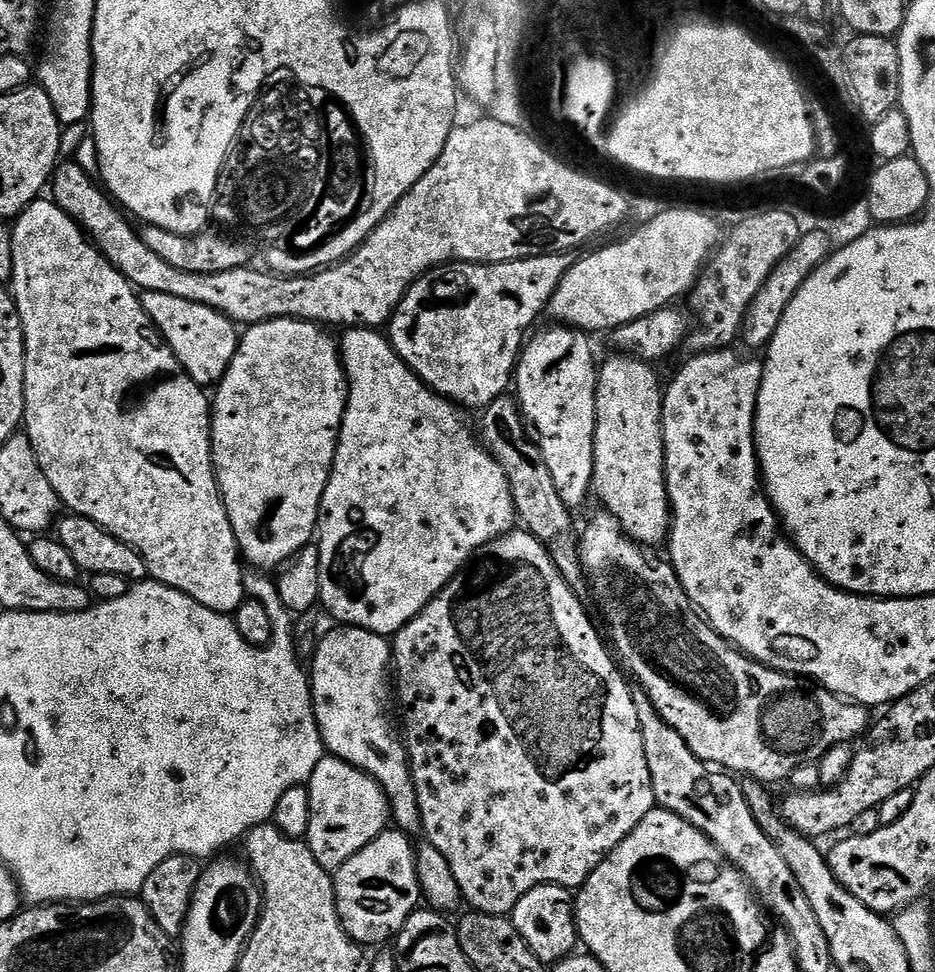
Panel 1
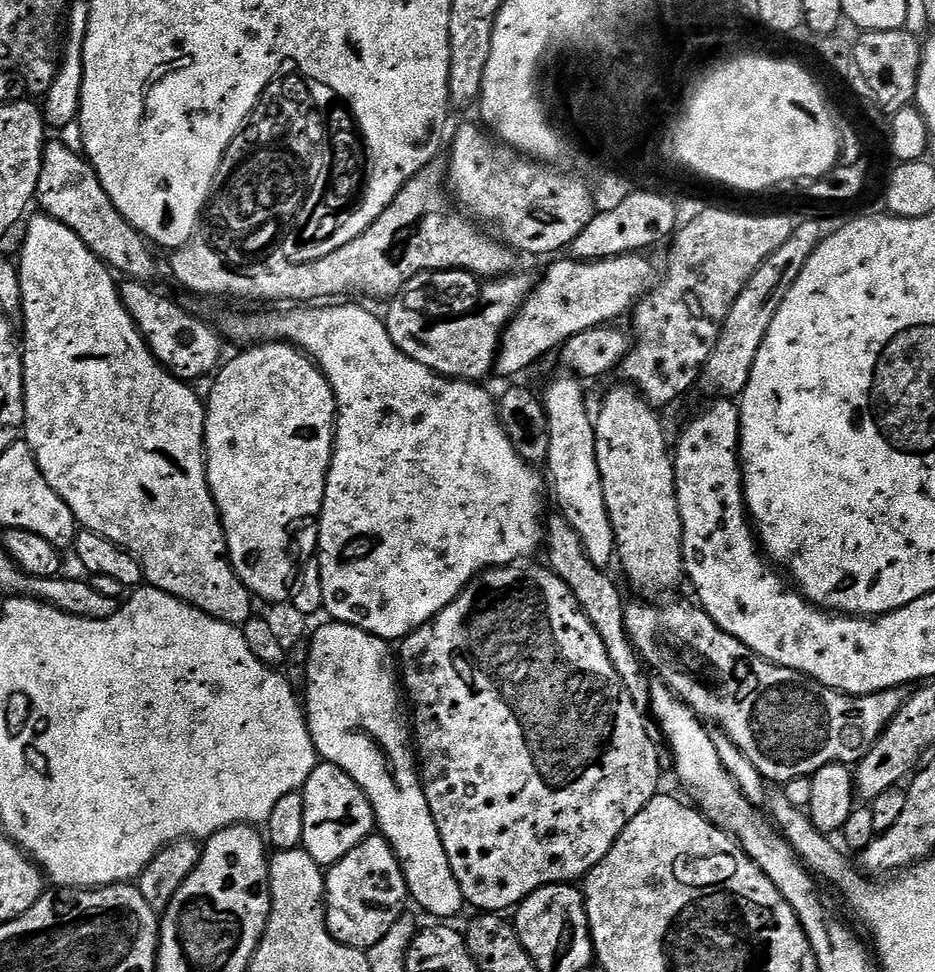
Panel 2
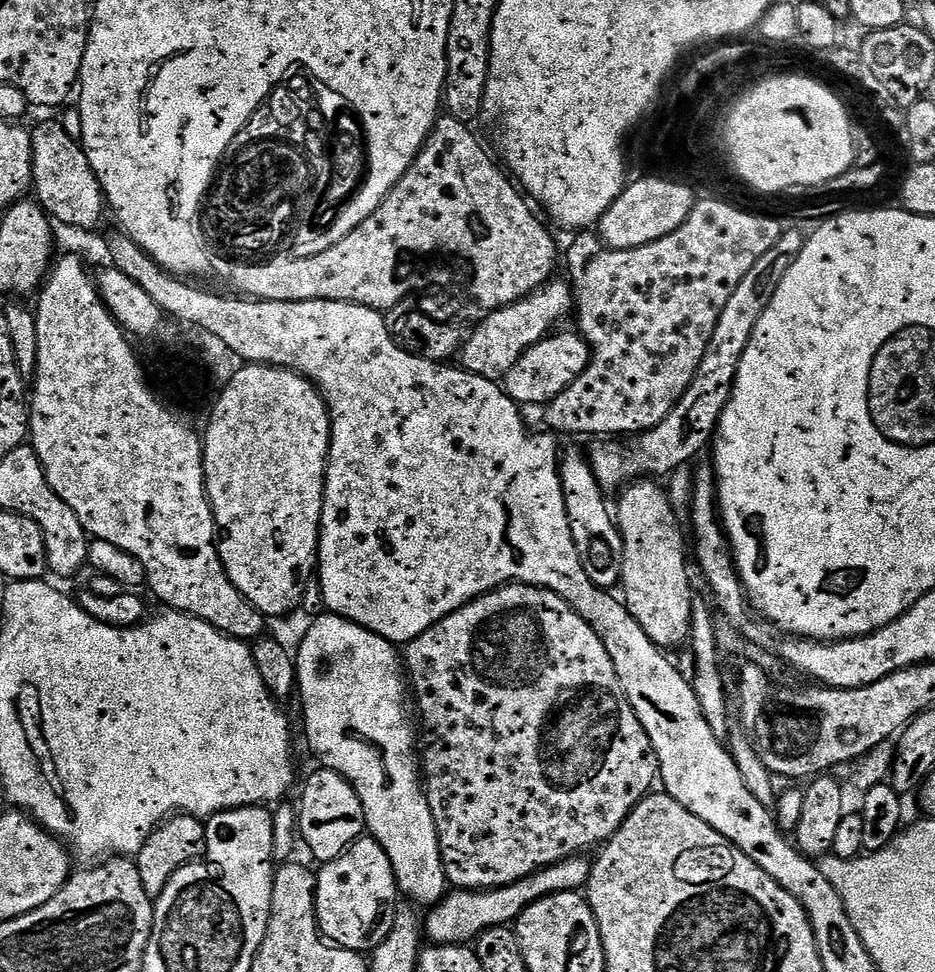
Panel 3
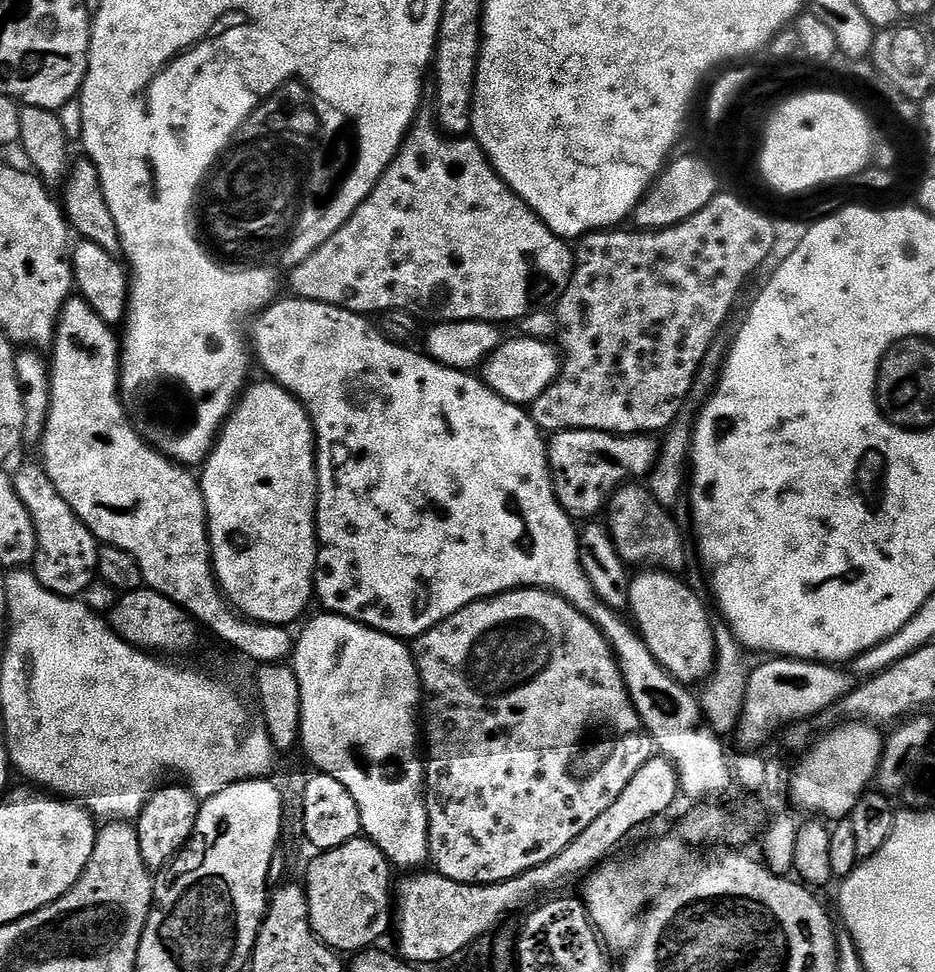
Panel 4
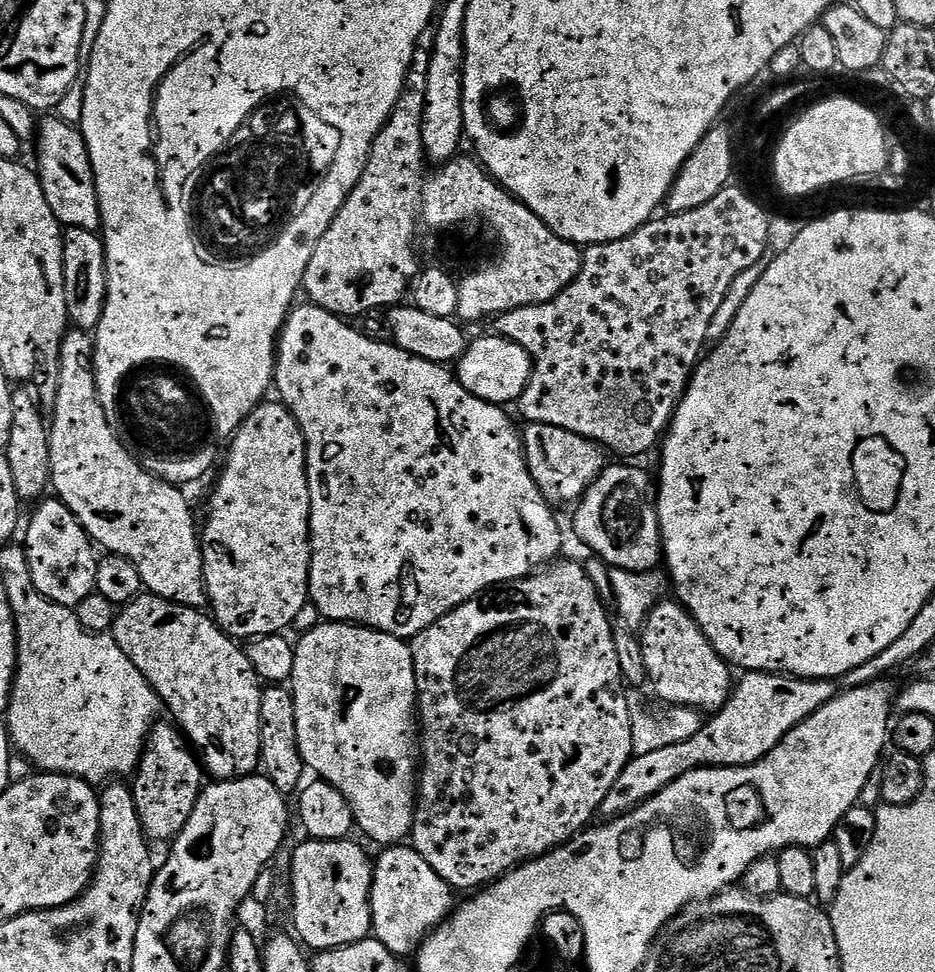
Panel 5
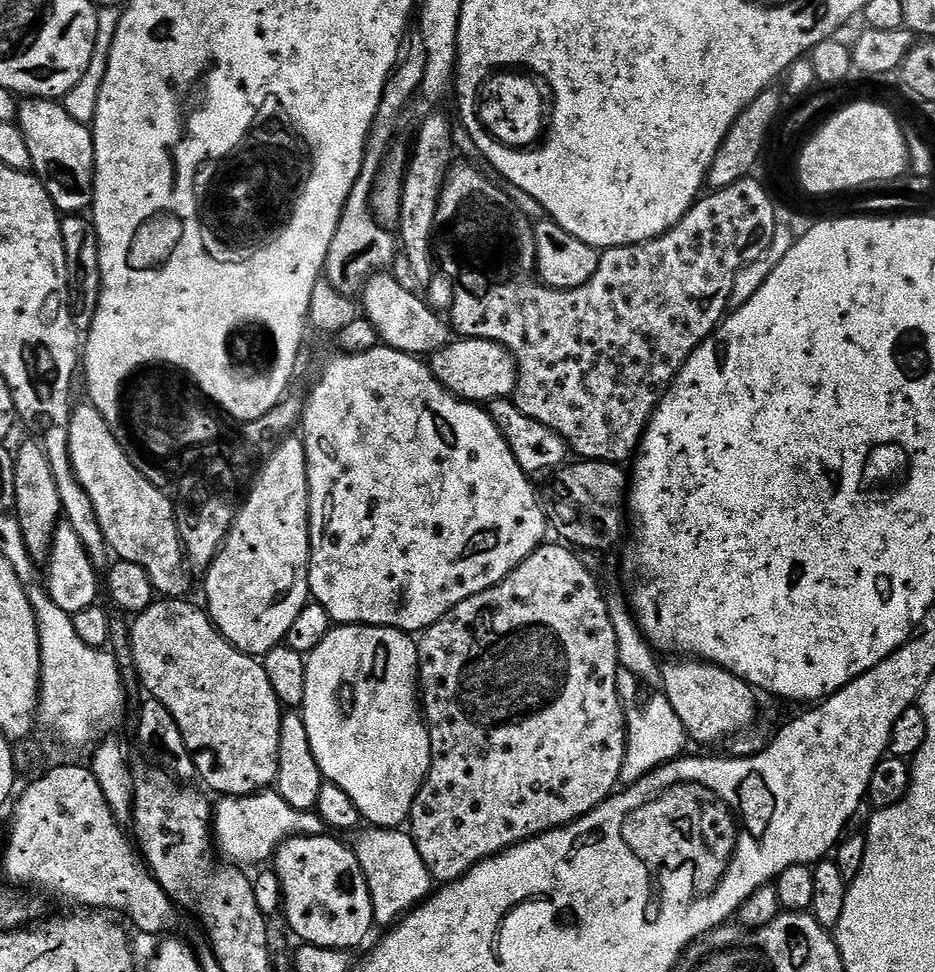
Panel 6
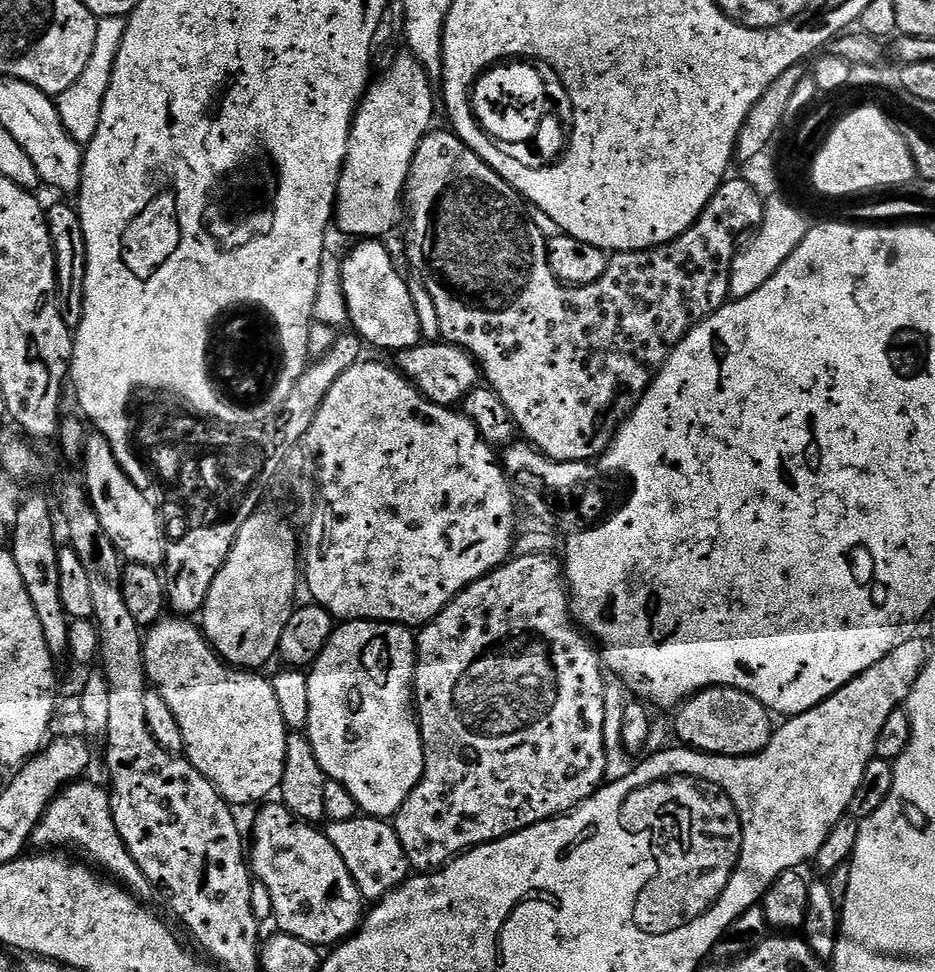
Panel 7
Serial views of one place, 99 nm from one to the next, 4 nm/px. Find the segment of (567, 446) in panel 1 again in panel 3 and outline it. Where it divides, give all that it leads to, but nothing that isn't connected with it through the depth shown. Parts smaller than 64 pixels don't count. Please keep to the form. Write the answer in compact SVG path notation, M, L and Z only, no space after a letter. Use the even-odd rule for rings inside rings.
M583 451L563 453L560 481L570 518L570 530L574 534L578 554L586 566L586 574L590 574L590 582L605 590L615 589L622 578L624 539L616 526L613 509L610 504L608 508L607 502L604 501L607 500L606 493L600 489L598 478Z

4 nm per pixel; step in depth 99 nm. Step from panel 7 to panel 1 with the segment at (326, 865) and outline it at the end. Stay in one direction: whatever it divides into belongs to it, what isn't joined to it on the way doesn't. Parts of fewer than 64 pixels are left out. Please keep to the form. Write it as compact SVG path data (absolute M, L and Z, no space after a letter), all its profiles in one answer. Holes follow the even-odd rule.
M386 830L382 834L378 834L378 838L374 838L374 842L370 842L366 846L362 846L362 850L358 850L358 854L354 854L350 859L342 865L341 868L335 869L334 883L336 886L336 905L338 906L338 914L342 926L346 930L346 934L351 940L355 940L361 946L369 946L368 944L380 944L376 946L384 946L387 942L395 941L397 934L402 930L402 926L406 926L406 922L410 918L410 914L417 911L422 904L422 893L420 891L420 879L418 878L418 870L416 869L416 858L418 855L417 845L412 845L413 837L407 832L399 830Z

